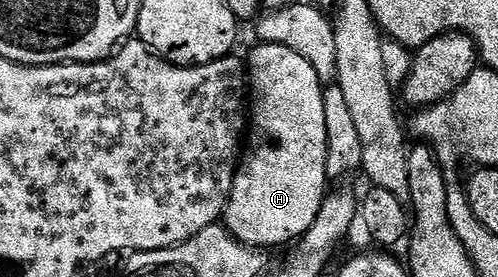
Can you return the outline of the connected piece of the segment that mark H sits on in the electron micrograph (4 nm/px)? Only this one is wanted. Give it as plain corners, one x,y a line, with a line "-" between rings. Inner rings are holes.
257,44
257,49
249,57
246,57
246,76
250,82
250,125
256,128
256,137
249,136
246,141
246,156
242,164
237,168
234,187
232,188
232,200
226,210
226,228
233,237
242,245
249,247
265,247
264,245
284,245
287,241
303,238
304,234
312,228
316,222
316,216
320,214
324,201
324,188
330,185
327,173
328,135
326,125
325,86
322,84
318,71
298,55
298,51
290,51
290,47
281,45

